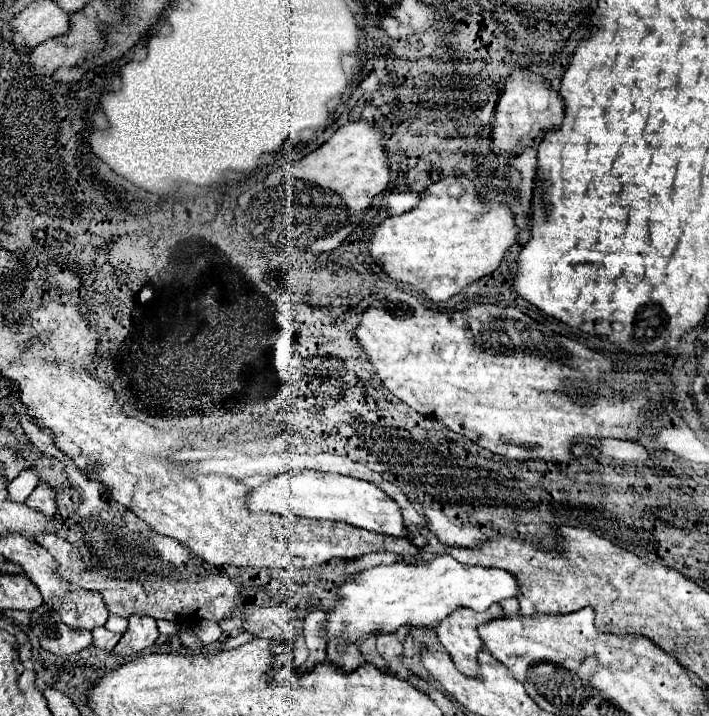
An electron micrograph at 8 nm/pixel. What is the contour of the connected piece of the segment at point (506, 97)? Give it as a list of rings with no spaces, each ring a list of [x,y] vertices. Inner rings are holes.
[[[515,69],[503,87],[503,95],[497,105],[495,125],[491,131],[491,149],[495,155],[519,157],[537,137],[543,137],[551,129],[559,129],[563,121],[561,95],[553,93],[543,77],[525,69]]]

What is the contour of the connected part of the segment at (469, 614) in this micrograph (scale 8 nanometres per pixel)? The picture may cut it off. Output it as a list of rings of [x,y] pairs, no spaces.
[[[499,603],[491,605],[487,611],[477,613],[473,609],[457,609],[445,621],[437,625],[437,637],[441,645],[451,655],[455,667],[465,673],[479,677],[479,665],[477,665],[477,653],[483,649],[483,641],[477,633],[477,627],[493,621],[497,617],[505,617],[505,611]]]

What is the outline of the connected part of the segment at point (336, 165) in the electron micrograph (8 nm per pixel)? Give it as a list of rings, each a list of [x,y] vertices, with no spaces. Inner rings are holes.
[[[345,123],[327,143],[309,155],[305,169],[301,169],[301,181],[313,181],[321,193],[333,193],[333,205],[345,205],[349,209],[349,235],[361,225],[373,197],[389,187],[389,163],[381,147],[381,137],[385,133],[375,123]],[[305,173],[317,173],[317,177],[305,177]]]

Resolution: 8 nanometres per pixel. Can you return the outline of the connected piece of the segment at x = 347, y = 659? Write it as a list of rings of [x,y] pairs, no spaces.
[[[329,641],[327,643],[327,661],[333,661],[333,665],[337,665],[337,669],[345,669],[347,673],[351,673],[353,669],[357,669],[357,665],[363,663],[363,655],[359,653],[357,643],[341,645],[339,641]]]

